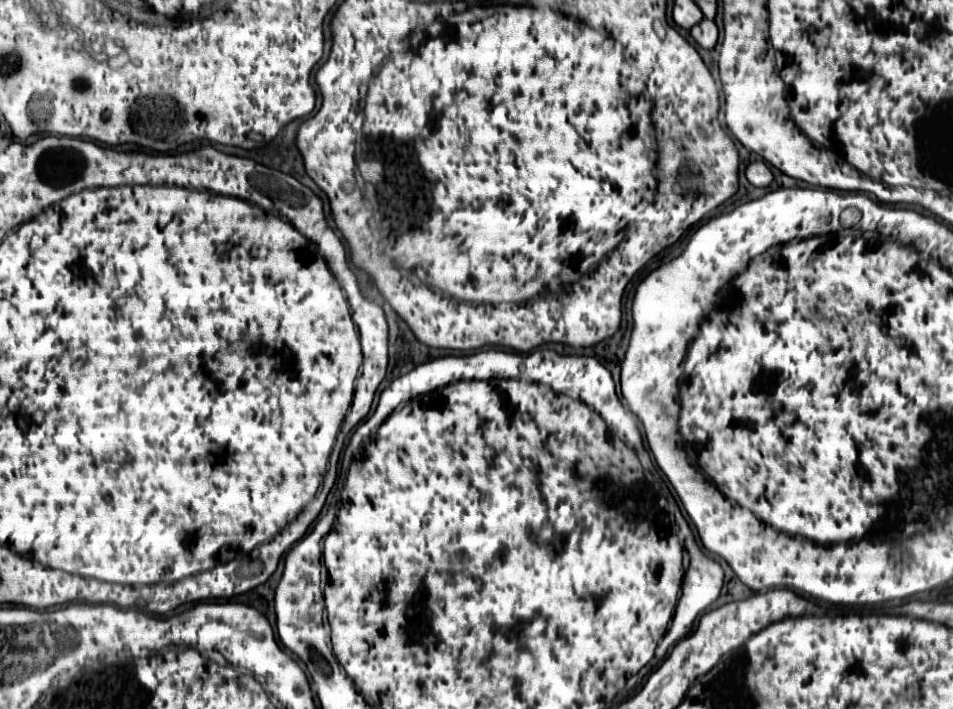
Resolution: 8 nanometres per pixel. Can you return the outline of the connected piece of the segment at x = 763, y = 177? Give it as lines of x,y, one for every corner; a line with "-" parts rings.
755,161
745,169
745,175
749,179
749,183
753,183
755,187
767,187
773,181
773,173
767,167
765,161

